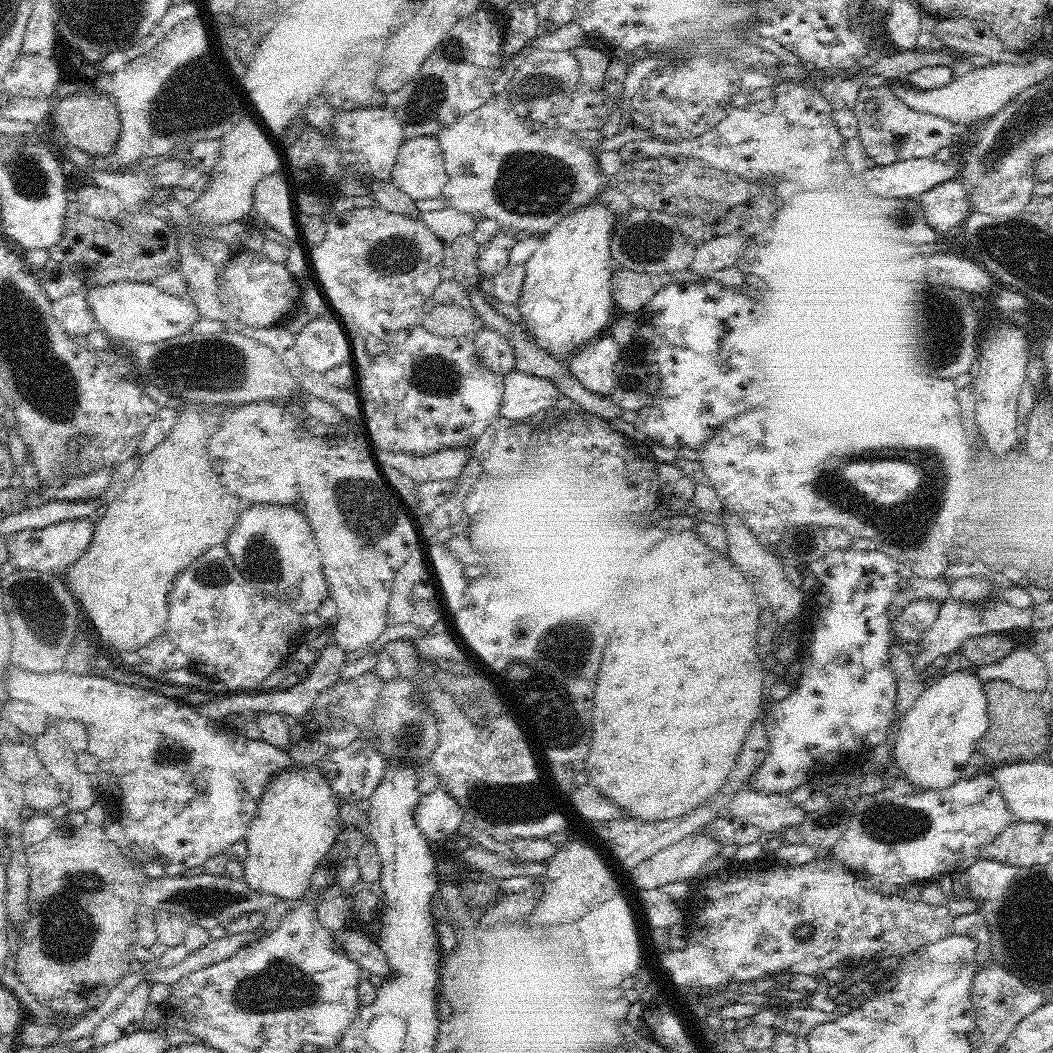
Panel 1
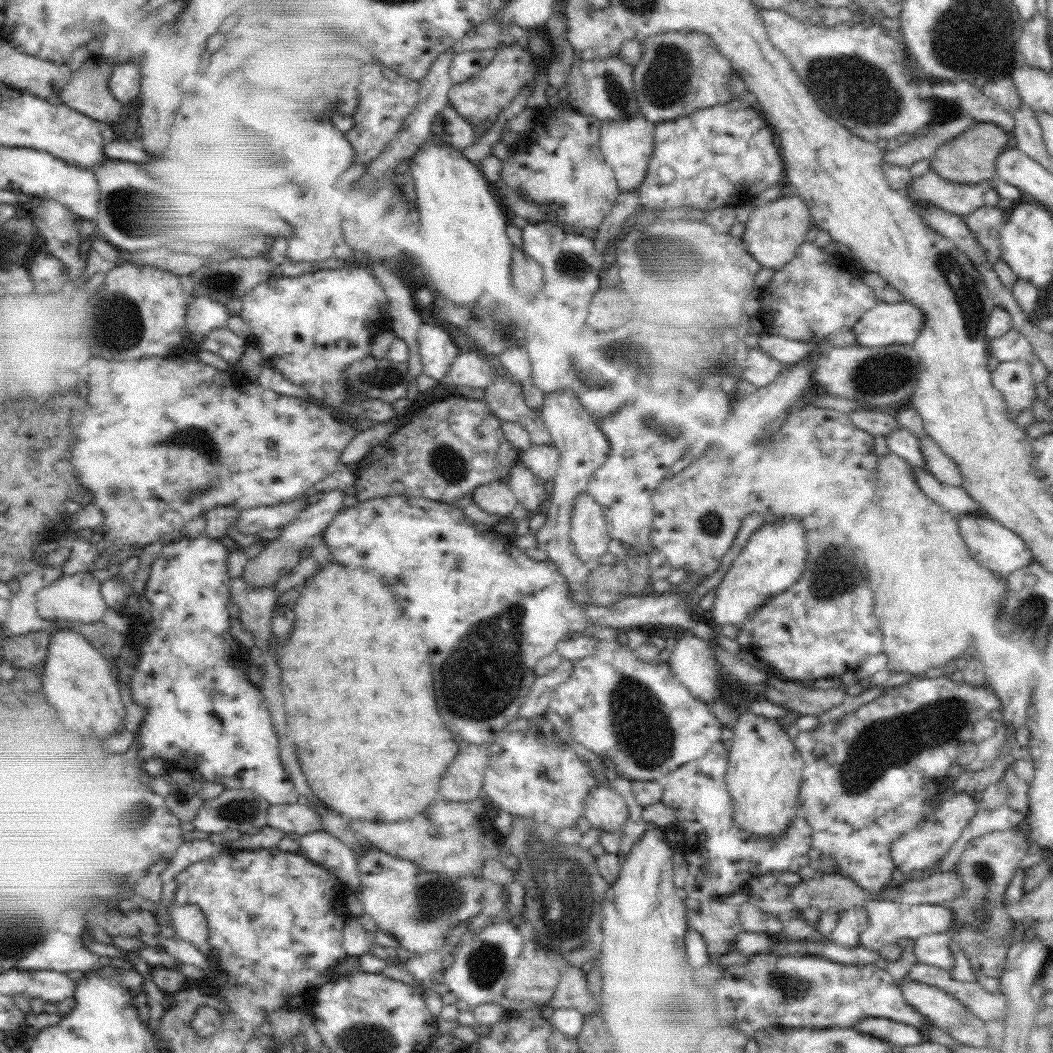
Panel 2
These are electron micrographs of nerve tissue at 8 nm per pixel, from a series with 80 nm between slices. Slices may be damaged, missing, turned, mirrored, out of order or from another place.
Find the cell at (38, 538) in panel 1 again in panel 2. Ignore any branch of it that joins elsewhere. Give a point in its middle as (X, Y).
(994, 547)

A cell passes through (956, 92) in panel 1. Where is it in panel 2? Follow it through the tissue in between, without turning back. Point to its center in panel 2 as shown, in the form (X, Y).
(44, 80)

